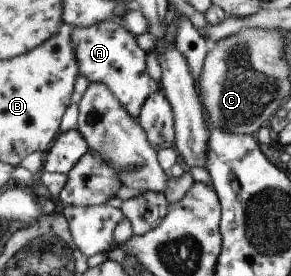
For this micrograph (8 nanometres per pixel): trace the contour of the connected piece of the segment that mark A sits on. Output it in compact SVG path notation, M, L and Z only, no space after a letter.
M107 20L89 27L74 27L71 39L74 39L81 75L92 83L105 83L125 107L125 111L139 119L145 102L161 89L161 83L149 75L148 52L139 47L135 36L120 23Z

